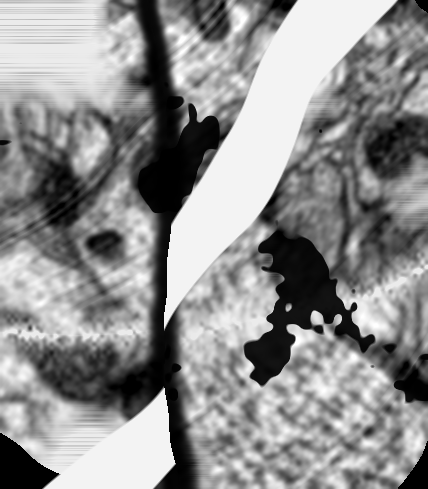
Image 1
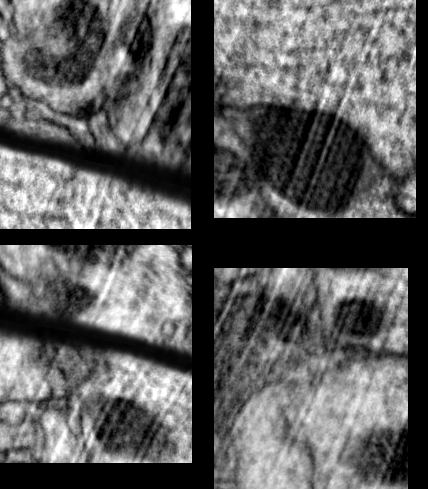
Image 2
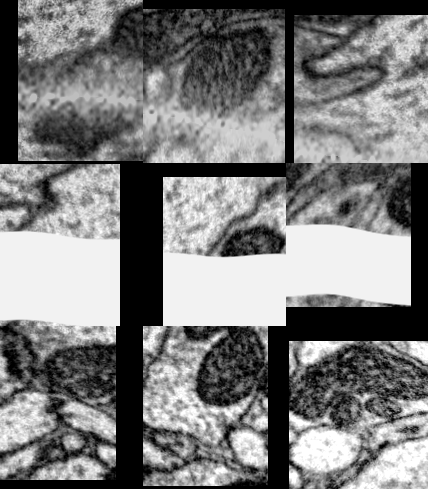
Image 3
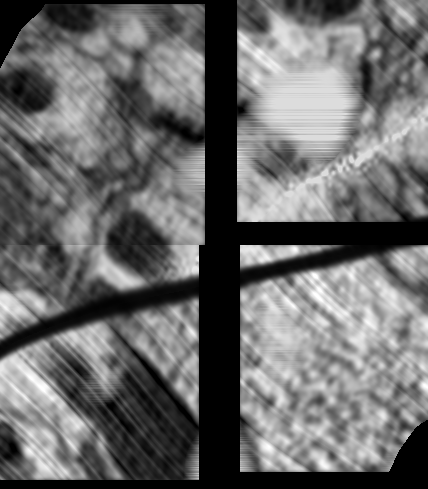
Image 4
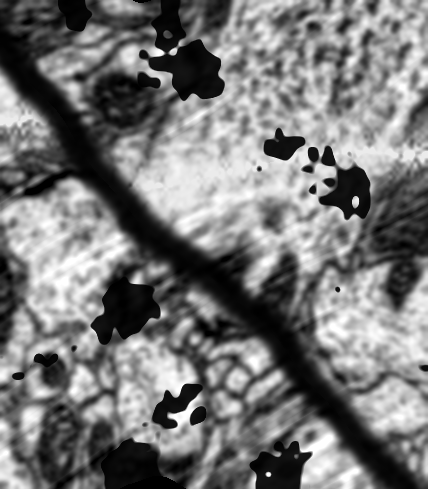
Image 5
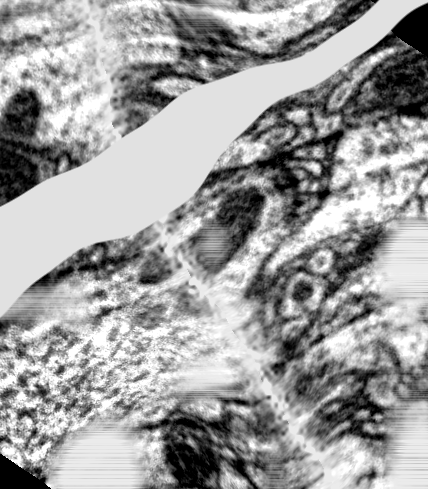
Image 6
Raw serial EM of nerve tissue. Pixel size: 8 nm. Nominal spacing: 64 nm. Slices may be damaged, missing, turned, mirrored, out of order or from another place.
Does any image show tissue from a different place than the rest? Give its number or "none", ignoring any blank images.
3

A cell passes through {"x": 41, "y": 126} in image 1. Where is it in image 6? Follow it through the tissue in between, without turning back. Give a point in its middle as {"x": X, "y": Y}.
{"x": 326, "y": 126}

